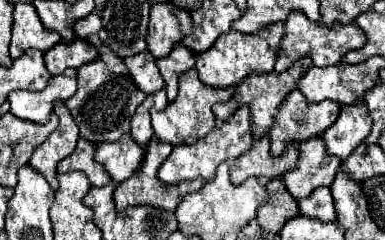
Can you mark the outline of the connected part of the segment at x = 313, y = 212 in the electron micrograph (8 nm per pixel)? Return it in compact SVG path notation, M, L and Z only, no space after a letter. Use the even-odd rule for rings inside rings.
M319 187L307 198L299 200L299 212L309 218L319 218L323 222L335 221L335 207L331 190Z

